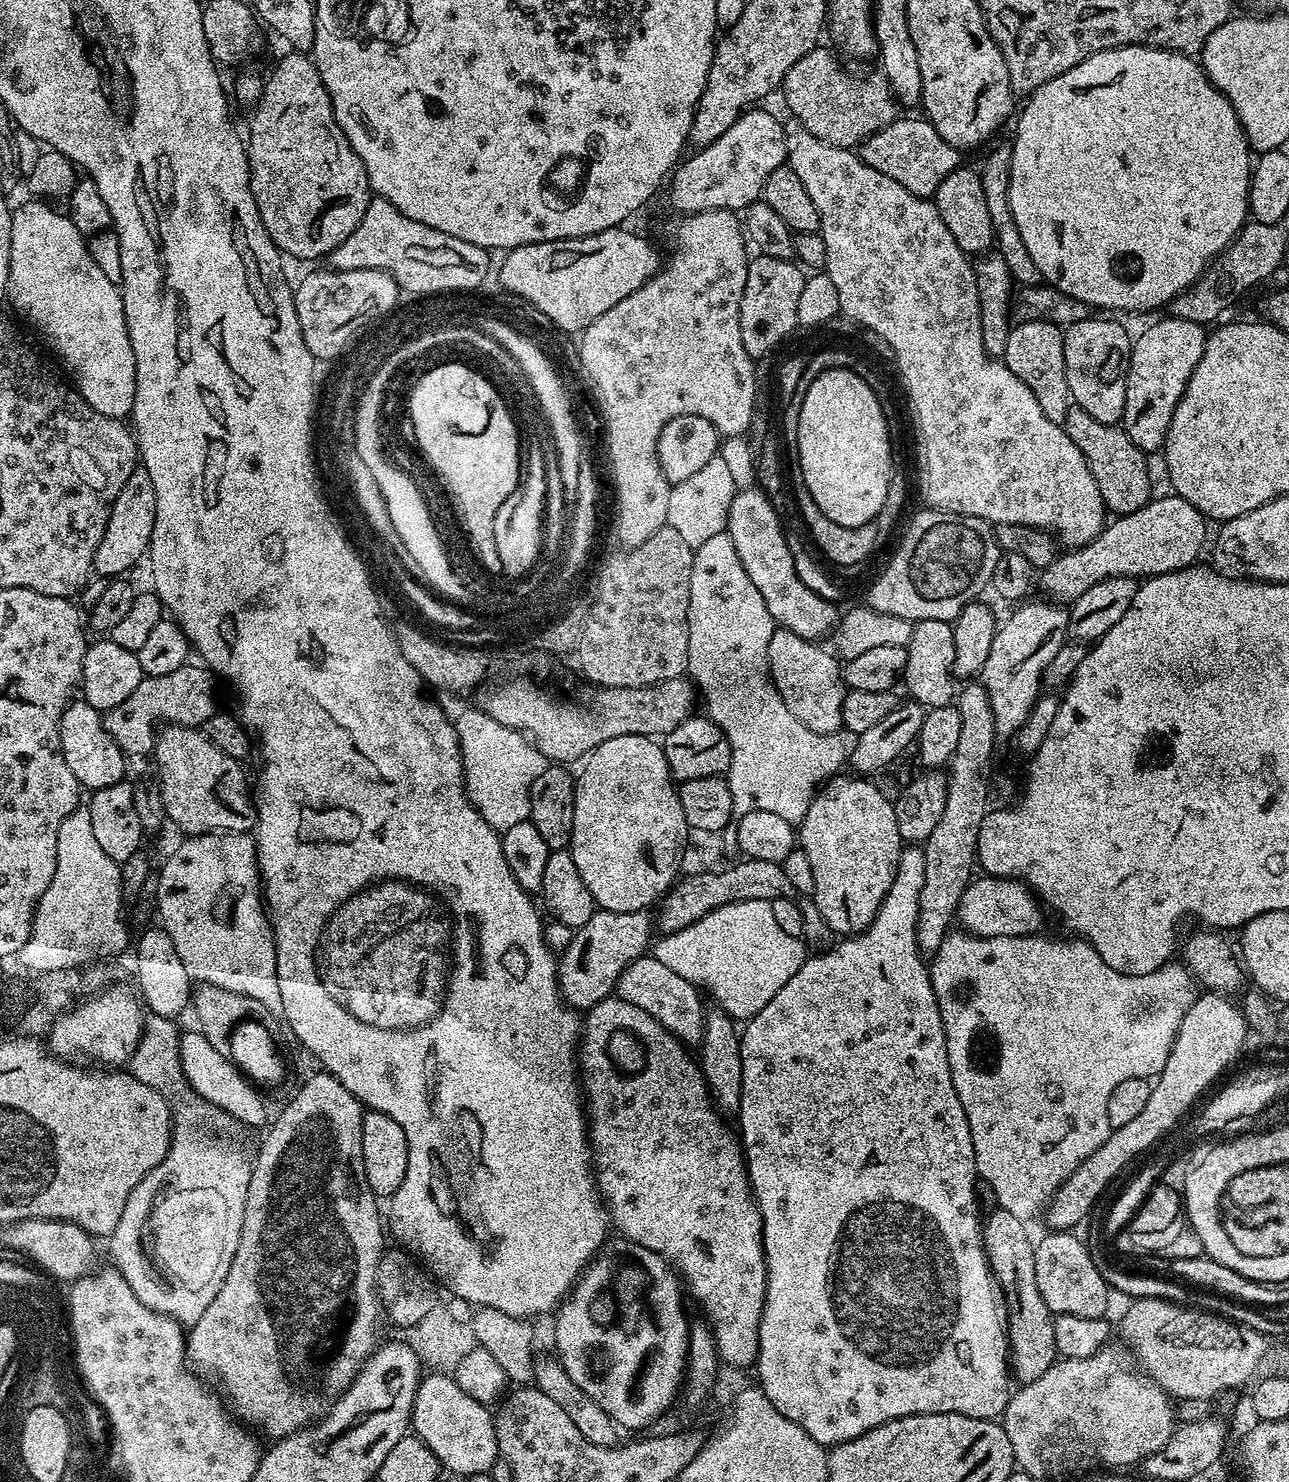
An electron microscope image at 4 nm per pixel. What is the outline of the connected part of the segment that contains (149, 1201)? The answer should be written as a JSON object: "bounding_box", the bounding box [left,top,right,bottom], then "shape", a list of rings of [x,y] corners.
{"bounding_box":[122,1015,252,1326],"shape":[[[149,1015],[146,1027],[140,1036],[138,1046],[130,1061],[130,1071],[146,1086],[163,1092],[170,1098],[174,1127],[172,1130],[172,1147],[168,1149],[166,1158],[154,1170],[130,1190],[130,1198],[126,1198],[126,1210],[122,1210],[122,1219],[138,1220],[142,1224],[140,1230],[140,1250],[156,1276],[170,1288],[170,1296],[174,1296],[176,1304],[186,1304],[184,1308],[168,1308],[170,1316],[185,1326],[196,1323],[196,1319],[214,1302],[222,1282],[226,1282],[226,1274],[230,1274],[230,1262],[234,1262],[234,1254],[238,1250],[238,1242],[242,1234],[242,1218],[248,1201],[248,1187],[252,1177],[252,1166],[249,1157],[244,1157],[236,1148],[231,1148],[224,1140],[212,1140],[215,1128],[233,1126],[234,1120],[220,1108],[206,1102],[193,1092],[180,1065],[181,1029],[176,1029],[177,1021],[166,1016]]]}

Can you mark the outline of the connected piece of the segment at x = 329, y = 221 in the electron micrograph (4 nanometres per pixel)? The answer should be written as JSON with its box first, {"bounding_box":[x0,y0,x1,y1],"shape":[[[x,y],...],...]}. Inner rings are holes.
{"bounding_box":[246,50,374,260],"shape":[[[295,50],[287,53],[276,64],[276,69],[272,73],[267,73],[264,81],[264,93],[254,105],[256,113],[252,116],[252,125],[248,128],[248,138],[246,134],[246,147],[248,149],[248,173],[250,174],[250,190],[254,194],[254,202],[258,206],[258,214],[274,242],[274,246],[280,249],[285,257],[293,256],[296,260],[316,260],[319,256],[328,256],[332,251],[343,249],[346,238],[354,234],[358,222],[362,222],[362,214],[366,214],[366,206],[374,198],[374,193],[370,182],[366,178],[366,166],[362,166],[362,158],[354,154],[350,142],[346,142],[346,134],[342,130],[334,116],[330,94],[322,82],[322,78],[316,69],[316,61],[311,55]]]}

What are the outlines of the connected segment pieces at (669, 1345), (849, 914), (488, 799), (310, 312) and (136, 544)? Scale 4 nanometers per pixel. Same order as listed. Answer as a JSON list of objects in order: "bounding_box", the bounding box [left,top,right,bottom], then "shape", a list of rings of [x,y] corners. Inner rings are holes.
[{"bounding_box":[552,1238,690,1429],"shape":[[[612,1238],[596,1253],[588,1267],[576,1279],[576,1283],[572,1286],[572,1291],[560,1301],[555,1309],[554,1317],[556,1316],[556,1321],[552,1324],[552,1336],[556,1339],[555,1355],[574,1384],[581,1387],[621,1429],[644,1428],[647,1424],[654,1423],[681,1395],[684,1370],[688,1359],[688,1332],[690,1329],[690,1319],[688,1320],[687,1314],[684,1313],[683,1299],[685,1300],[682,1295],[681,1281],[664,1257],[659,1256],[657,1252],[650,1250],[646,1246],[635,1244],[632,1240]]]},{"bounding_box":[798,774,902,934],"shape":[[[837,774],[827,781],[817,791],[815,798],[810,802],[810,806],[806,810],[803,820],[798,825],[798,847],[806,854],[806,858],[810,858],[810,866],[814,866],[814,890],[812,891],[812,899],[816,901],[818,910],[822,914],[822,918],[826,918],[826,922],[836,934],[855,934],[864,932],[870,926],[870,922],[874,922],[874,916],[878,914],[878,910],[882,906],[882,902],[886,898],[886,892],[890,890],[890,882],[894,882],[894,874],[898,870],[898,858],[902,841],[900,831],[898,830],[898,818],[896,817],[896,805],[876,784],[871,784],[871,779],[865,778],[860,774]]]},{"bounding_box":[454,706,547,833],"shape":[[[472,706],[462,711],[454,720],[456,732],[459,734],[460,756],[463,764],[464,787],[468,800],[478,809],[486,822],[499,833],[529,819],[529,798],[532,786],[544,768],[547,760],[523,733],[494,720],[490,715]]]},{"bounding_box":[293,267,402,362],"shape":[[[341,267],[339,271],[310,272],[301,280],[300,285],[295,285],[294,288],[293,307],[298,314],[302,342],[309,355],[320,362],[338,358],[340,360],[348,356],[357,347],[355,332],[362,331],[367,324],[372,324],[375,320],[383,321],[389,314],[395,313],[398,308],[396,299],[402,296],[402,289],[396,283],[396,279],[388,272],[382,271],[381,268],[350,270]]]},{"bounding_box":[92,466,156,578],"shape":[[[137,466],[130,474],[126,486],[118,494],[114,506],[110,510],[110,518],[106,524],[106,534],[102,534],[102,542],[94,554],[92,567],[97,577],[120,578],[143,561],[148,555],[150,538],[154,534],[154,518],[156,503],[154,502],[154,482],[150,482],[150,474],[142,466]]]}]

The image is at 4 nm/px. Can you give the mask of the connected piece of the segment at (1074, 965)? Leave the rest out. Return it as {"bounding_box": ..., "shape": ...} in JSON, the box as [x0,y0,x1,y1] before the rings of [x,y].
{"bounding_box":[930,930,1198,1222],"shape":[[[952,930],[930,960],[932,985],[946,1030],[950,1074],[954,1078],[954,1090],[958,1090],[962,1110],[966,1110],[966,1122],[970,1122],[972,1131],[977,1177],[990,1182],[999,1208],[1025,1222],[1031,1221],[1031,1216],[1039,1217],[1048,1201],[1062,1186],[1062,1182],[1066,1182],[1066,1178],[1070,1178],[1076,1167],[1086,1158],[1090,1158],[1106,1142],[1113,1129],[1106,1114],[1106,1105],[1110,1103],[1110,1093],[1114,1090],[1114,1086],[1118,1086],[1118,1082],[1126,1082],[1128,1076],[1145,1078],[1159,1076],[1166,1066],[1166,1058],[1170,1058],[1170,1050],[1174,1046],[1178,1028],[1182,1026],[1186,1012],[1190,1010],[1198,995],[1194,977],[1183,963],[1169,962],[1150,974],[1127,976],[1106,966],[1098,950],[1094,950],[1094,946],[1090,946],[1082,939],[1051,940],[1044,935],[974,936],[964,930]]]}

